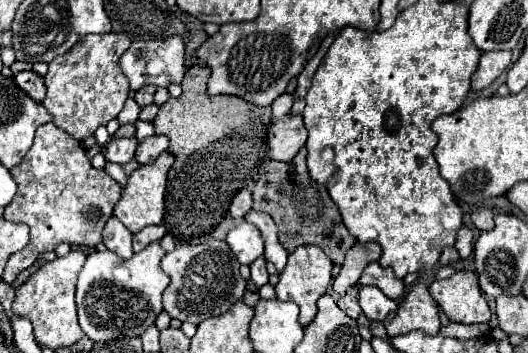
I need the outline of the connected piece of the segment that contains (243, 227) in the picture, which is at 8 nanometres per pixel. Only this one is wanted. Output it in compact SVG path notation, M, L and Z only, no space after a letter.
M241 222L231 228L227 234L227 244L231 246L241 264L251 264L259 256L263 256L261 232L249 222Z

